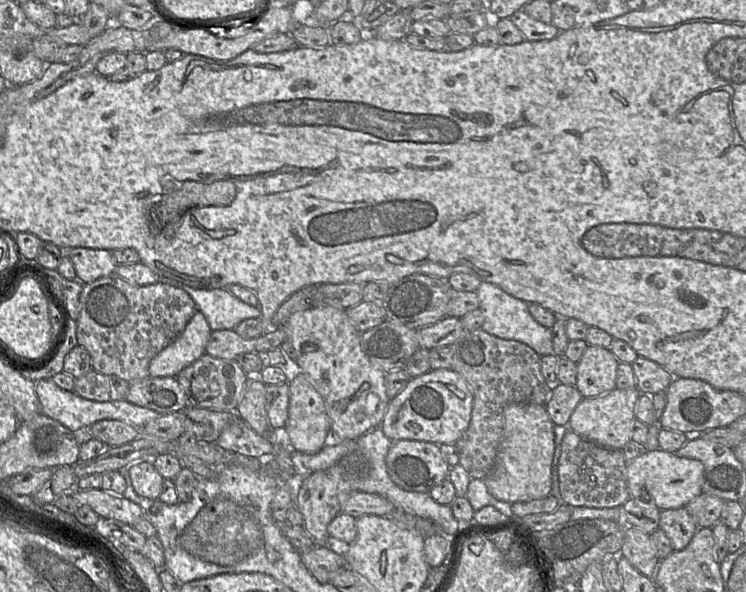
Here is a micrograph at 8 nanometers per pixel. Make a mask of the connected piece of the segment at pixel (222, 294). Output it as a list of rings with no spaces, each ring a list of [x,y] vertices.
[[[162,277],[161,282],[186,291],[195,302],[196,309],[203,313],[212,330],[234,329],[245,319],[261,316],[258,307],[241,301],[228,289],[198,289]]]

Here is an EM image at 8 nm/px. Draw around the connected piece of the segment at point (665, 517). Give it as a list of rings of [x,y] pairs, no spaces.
[[[685,507],[661,510],[659,517],[661,528],[671,540],[674,551],[684,549],[691,541],[698,525]]]

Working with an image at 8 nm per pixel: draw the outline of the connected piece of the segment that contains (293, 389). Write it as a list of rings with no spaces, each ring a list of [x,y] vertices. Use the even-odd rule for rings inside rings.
[[[303,373],[289,383],[288,419],[284,428],[292,448],[298,453],[315,454],[331,440],[331,421],[324,399]]]

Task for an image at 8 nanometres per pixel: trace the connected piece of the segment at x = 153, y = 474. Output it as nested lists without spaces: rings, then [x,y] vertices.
[[[153,460],[137,461],[128,466],[135,492],[142,497],[156,500],[162,491],[164,478],[156,470]]]

